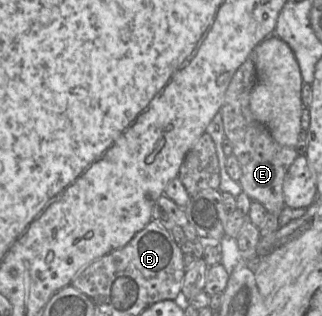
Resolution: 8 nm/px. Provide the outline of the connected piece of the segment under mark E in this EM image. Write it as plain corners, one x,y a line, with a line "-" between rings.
251,54
237,68
226,90
221,106
224,132
232,143
233,155
238,159
242,169
242,176
238,181
242,192
252,201
260,202
269,213
280,214
285,207
284,179
298,153
295,148
276,142
270,131
252,114
249,102
255,84
256,67

